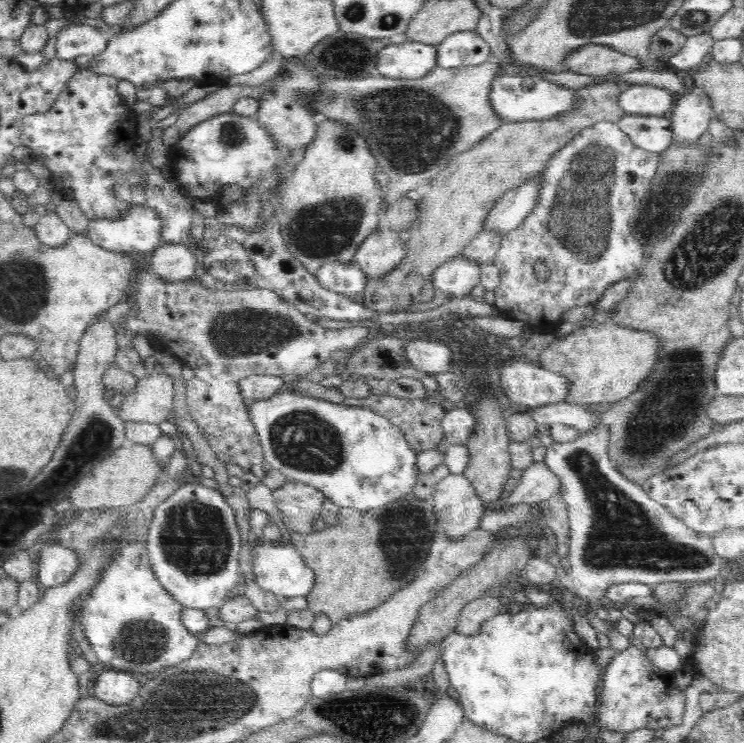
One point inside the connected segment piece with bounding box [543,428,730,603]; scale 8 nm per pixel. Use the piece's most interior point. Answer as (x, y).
(618, 534)

